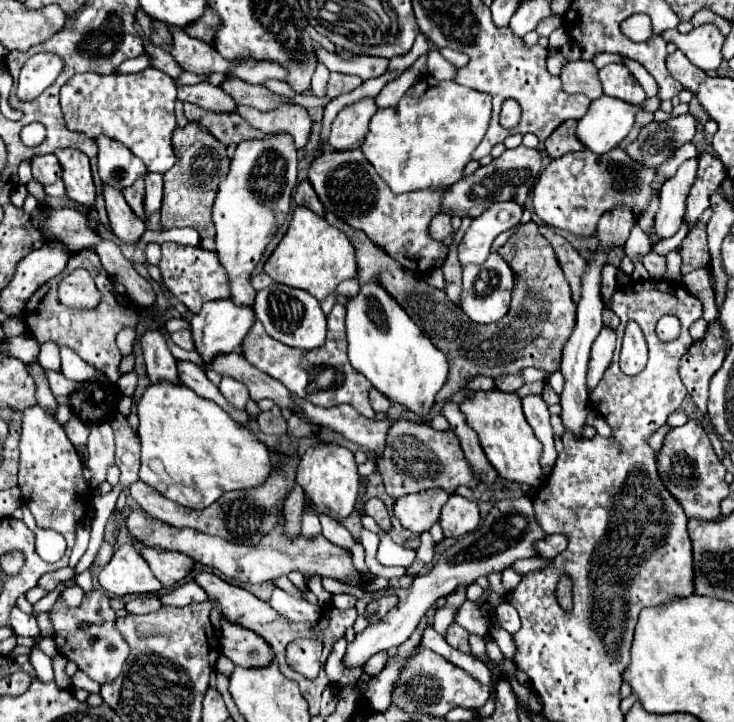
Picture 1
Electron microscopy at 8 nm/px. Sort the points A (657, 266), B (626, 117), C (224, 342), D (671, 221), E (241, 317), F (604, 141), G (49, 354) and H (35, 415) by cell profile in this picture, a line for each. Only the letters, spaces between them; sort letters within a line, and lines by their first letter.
A
B F
C E
D
G
H

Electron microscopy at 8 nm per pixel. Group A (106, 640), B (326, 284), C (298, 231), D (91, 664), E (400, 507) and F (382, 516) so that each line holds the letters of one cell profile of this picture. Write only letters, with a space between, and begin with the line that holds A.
A D
B C
E
F

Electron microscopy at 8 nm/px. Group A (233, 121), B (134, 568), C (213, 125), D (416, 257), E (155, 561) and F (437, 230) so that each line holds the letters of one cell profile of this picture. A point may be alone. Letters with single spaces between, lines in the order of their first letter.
A C
B
D
E
F

